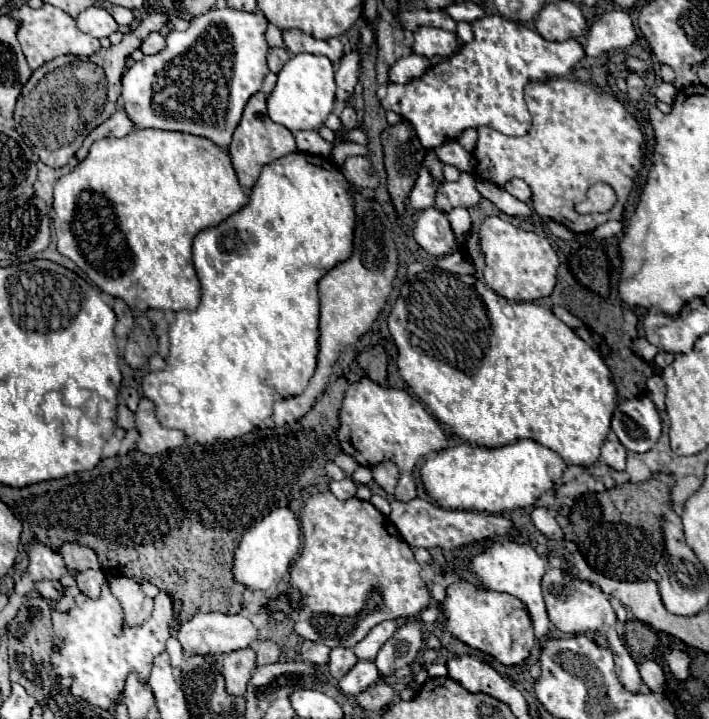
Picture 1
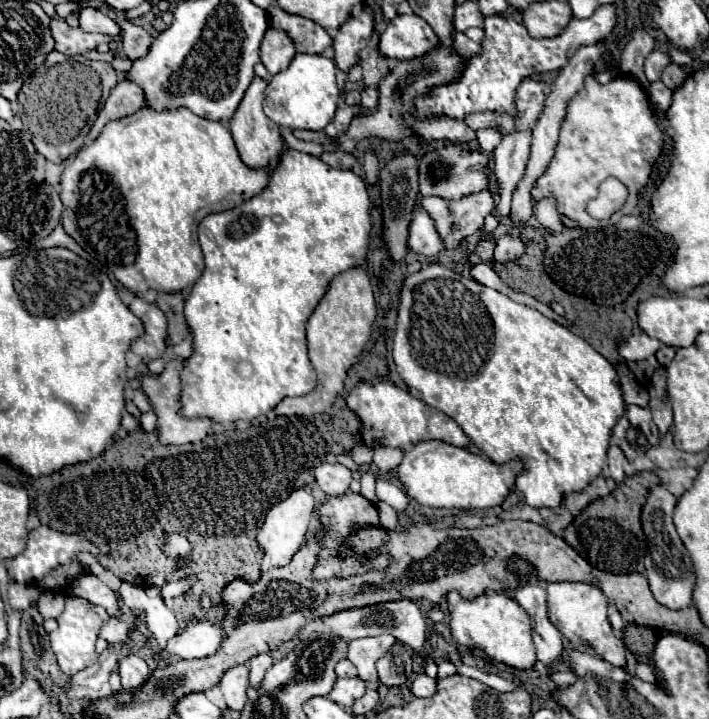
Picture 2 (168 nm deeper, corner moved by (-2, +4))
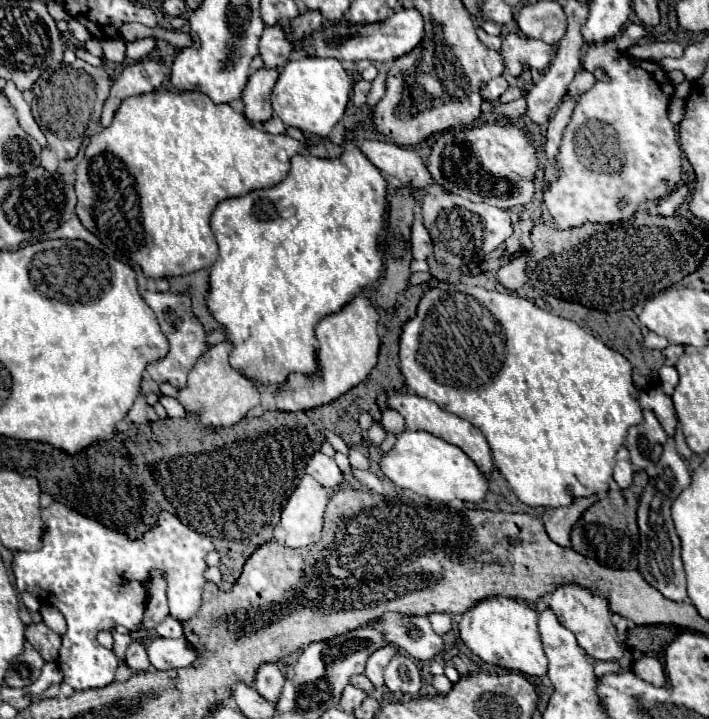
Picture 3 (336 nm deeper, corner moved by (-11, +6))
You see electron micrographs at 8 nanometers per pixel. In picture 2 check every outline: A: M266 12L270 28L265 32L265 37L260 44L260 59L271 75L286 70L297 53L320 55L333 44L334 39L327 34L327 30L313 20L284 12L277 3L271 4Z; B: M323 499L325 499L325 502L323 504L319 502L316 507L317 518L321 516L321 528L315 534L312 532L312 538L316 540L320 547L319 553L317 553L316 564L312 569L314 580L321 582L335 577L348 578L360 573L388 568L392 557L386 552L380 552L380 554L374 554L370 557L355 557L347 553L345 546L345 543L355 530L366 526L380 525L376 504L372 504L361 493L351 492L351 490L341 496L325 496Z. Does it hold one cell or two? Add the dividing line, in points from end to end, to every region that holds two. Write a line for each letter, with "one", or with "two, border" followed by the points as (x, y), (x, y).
A: two, border (270, 27), (281, 29), (290, 38), (297, 52)
B: one

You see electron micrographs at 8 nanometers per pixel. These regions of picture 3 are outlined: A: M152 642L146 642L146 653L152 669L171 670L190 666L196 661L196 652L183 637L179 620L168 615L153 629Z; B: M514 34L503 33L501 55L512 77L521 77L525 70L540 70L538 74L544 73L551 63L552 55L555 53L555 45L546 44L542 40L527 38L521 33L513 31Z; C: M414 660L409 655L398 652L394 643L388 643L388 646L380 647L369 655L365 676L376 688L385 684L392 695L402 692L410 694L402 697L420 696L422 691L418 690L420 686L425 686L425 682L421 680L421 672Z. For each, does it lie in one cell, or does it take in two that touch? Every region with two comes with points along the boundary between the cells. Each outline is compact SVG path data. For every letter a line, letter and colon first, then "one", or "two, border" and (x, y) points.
A: two, border (154, 636), (168, 638), (182, 637)
B: one
C: two, border (398, 652), (389, 660), (383, 670), (382, 677), (385, 683)

